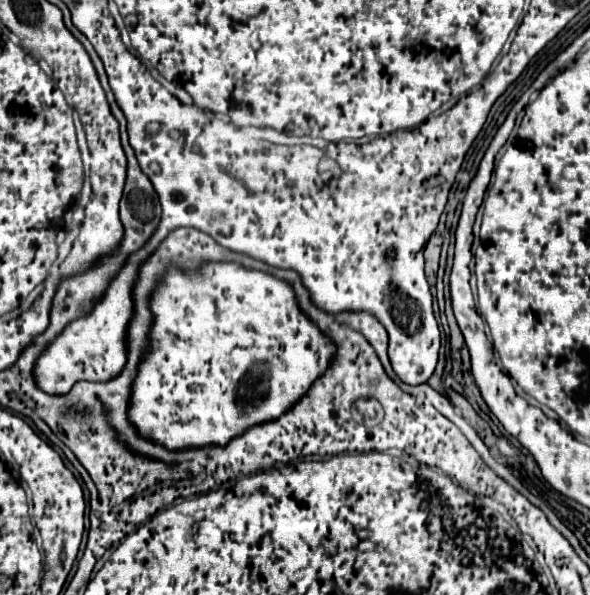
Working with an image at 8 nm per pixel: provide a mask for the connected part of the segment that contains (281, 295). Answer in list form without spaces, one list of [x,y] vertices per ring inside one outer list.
[[[204,262],[198,268],[178,268],[168,266],[168,270],[162,274],[160,282],[148,296],[148,308],[152,312],[152,324],[150,324],[150,344],[148,350],[138,364],[138,374],[132,380],[132,392],[128,400],[128,422],[138,430],[138,434],[154,444],[164,446],[170,452],[182,452],[192,448],[210,448],[220,446],[224,448],[230,440],[244,434],[244,430],[250,430],[252,426],[260,426],[260,422],[272,422],[272,418],[280,418],[280,414],[286,414],[304,394],[308,392],[308,386],[312,386],[318,378],[324,376],[332,360],[336,358],[336,344],[328,336],[322,334],[322,330],[308,320],[308,316],[300,310],[298,298],[294,292],[294,286],[290,282],[284,282],[272,274],[246,268],[238,262]]]

